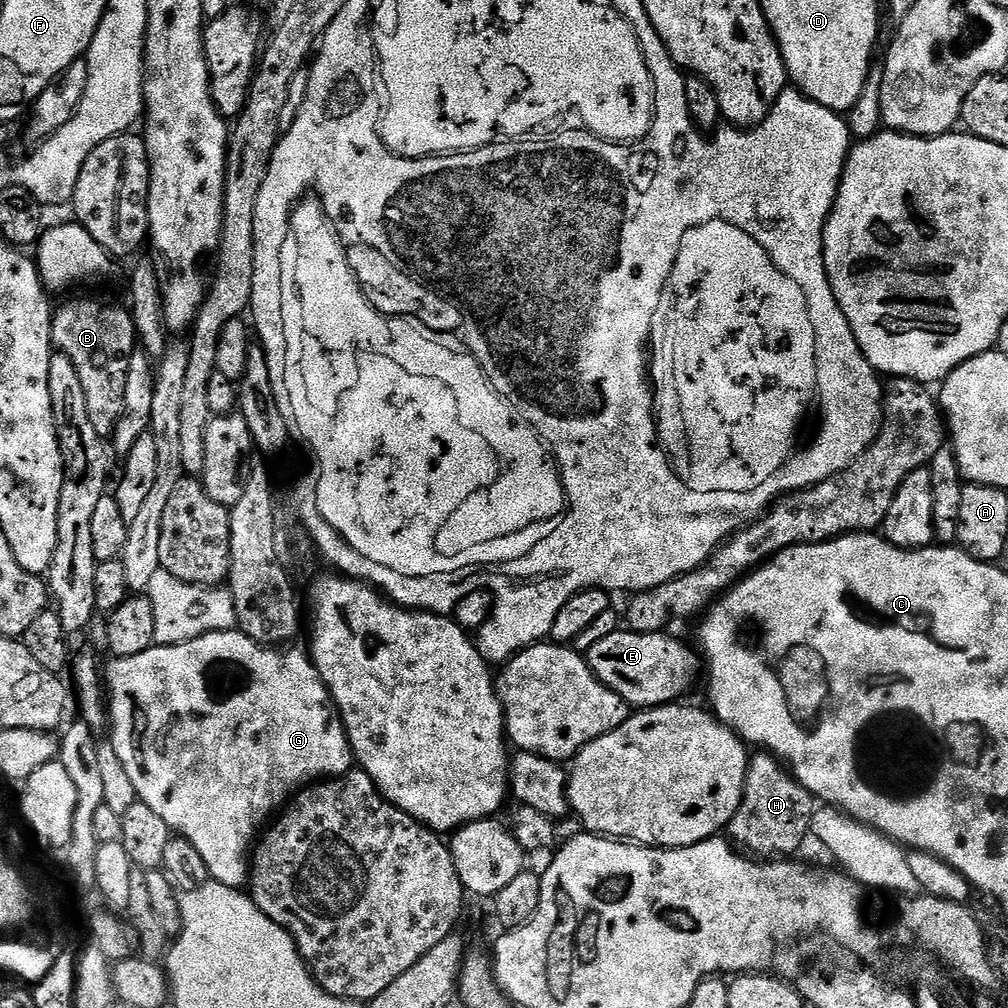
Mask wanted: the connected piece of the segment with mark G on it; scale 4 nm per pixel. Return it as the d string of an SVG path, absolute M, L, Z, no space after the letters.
M239 630L208 632L181 644L153 646L142 654L113 659L113 664L109 668L107 665L106 668L106 688L110 693L110 742L118 758L122 758L122 766L126 766L130 782L134 782L139 803L150 806L154 814L159 814L162 822L166 822L166 826L171 828L177 837L183 837L192 843L208 867L209 877L222 886L243 889L249 883L250 853L262 829L273 819L274 813L283 809L297 792L309 782L323 782L329 778L345 776L354 768L352 748L348 744L348 735L344 723L340 721L336 703L332 700L328 687L322 682L311 655L305 649L303 652L296 647L281 651L284 653L279 656L275 647L254 642Z

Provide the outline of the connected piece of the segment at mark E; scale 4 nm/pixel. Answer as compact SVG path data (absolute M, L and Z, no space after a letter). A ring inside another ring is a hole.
M619 630L596 642L586 653L592 673L607 688L617 692L636 710L657 708L685 699L684 695L702 676L702 660L697 649L664 632ZM697 656L697 657L696 657Z

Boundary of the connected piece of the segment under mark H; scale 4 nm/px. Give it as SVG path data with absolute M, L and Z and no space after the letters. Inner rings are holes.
M761 751L759 755L748 761L744 798L726 832L733 845L749 848L744 850L757 857L788 858L803 846L804 839L809 839L818 801L772 753Z

